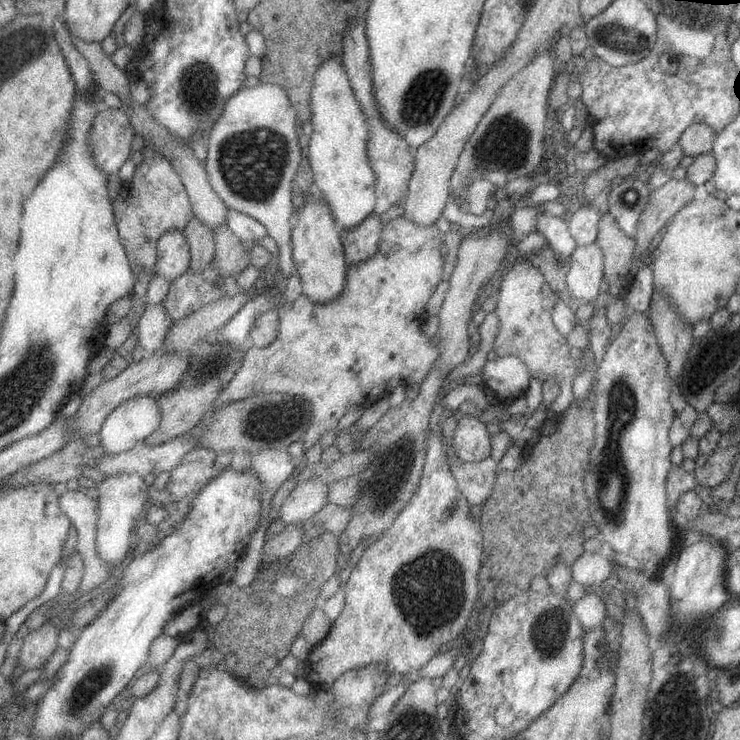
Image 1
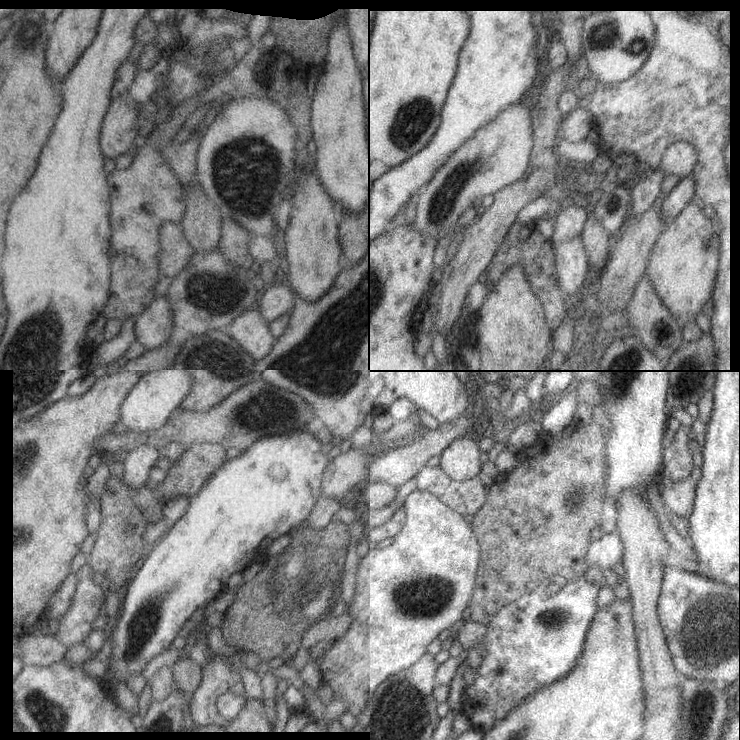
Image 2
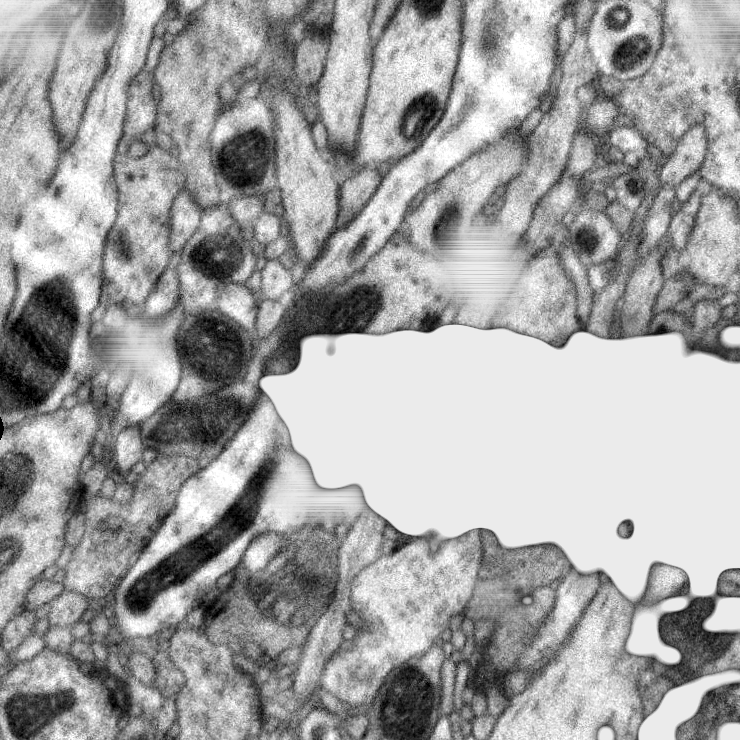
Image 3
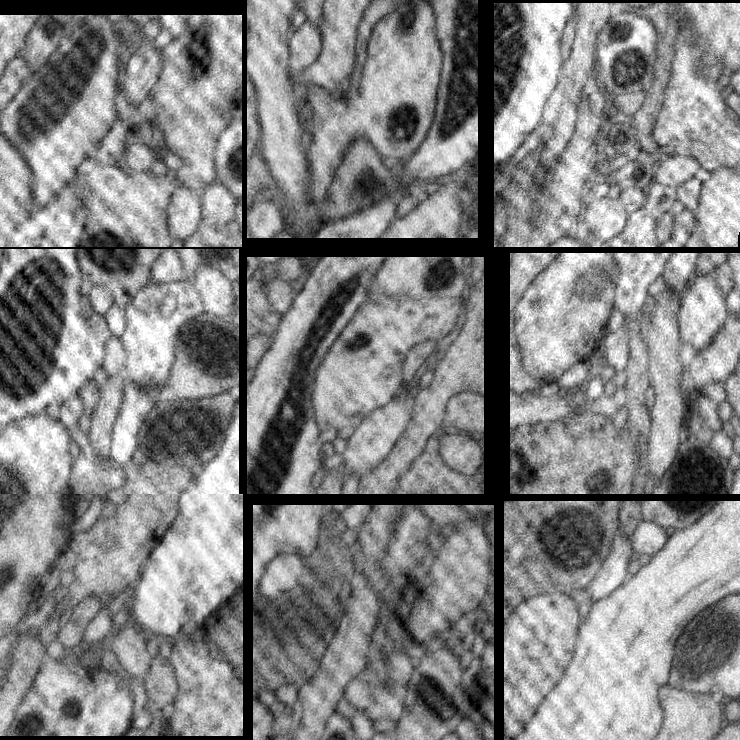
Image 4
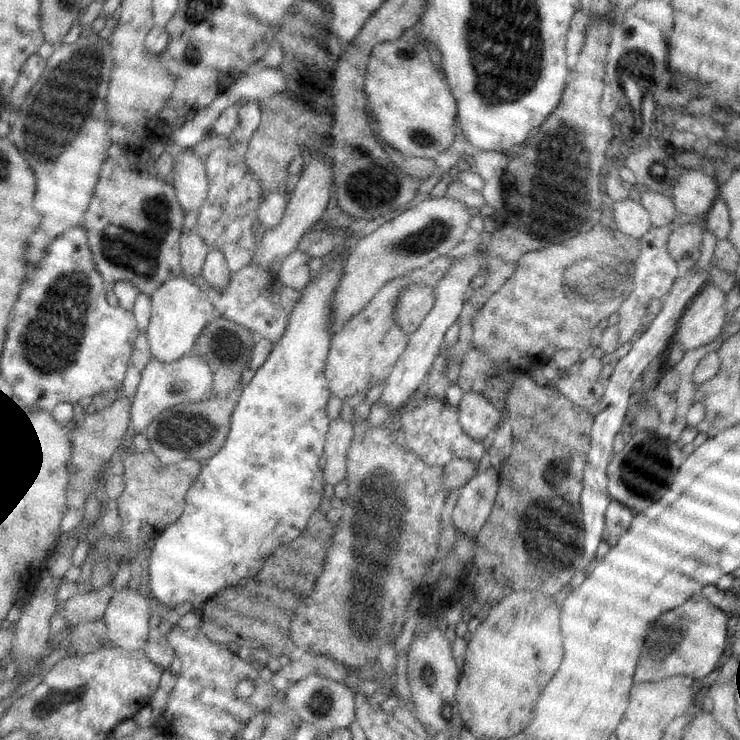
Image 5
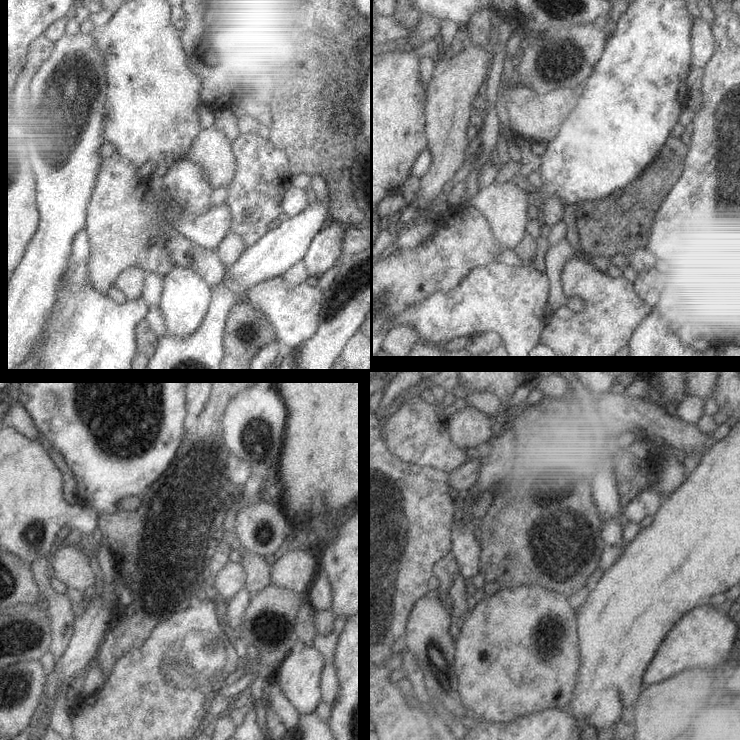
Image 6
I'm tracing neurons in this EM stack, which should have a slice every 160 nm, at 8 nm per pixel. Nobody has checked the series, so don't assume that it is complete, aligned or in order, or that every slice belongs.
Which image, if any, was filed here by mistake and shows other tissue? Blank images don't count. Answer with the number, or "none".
none

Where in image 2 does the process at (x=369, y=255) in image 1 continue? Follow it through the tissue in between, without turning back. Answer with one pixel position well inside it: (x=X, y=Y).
(x=355, y=227)

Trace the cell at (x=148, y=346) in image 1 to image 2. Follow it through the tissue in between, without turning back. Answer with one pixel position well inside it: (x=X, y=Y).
(x=157, y=328)

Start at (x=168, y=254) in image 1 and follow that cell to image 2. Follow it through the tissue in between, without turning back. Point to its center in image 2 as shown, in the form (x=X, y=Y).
(x=178, y=250)

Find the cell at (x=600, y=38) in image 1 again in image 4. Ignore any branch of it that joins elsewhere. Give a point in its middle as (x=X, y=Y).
(x=626, y=49)

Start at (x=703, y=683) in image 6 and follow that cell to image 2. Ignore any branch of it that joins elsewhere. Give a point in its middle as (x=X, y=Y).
(x=638, y=526)

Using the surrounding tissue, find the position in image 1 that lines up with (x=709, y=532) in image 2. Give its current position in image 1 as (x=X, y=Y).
(x=704, y=538)

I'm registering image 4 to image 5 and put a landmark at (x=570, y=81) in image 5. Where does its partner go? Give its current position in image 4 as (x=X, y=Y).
(x=565, y=78)

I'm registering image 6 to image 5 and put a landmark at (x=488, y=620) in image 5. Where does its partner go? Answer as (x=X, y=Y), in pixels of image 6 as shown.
(x=486, y=608)

